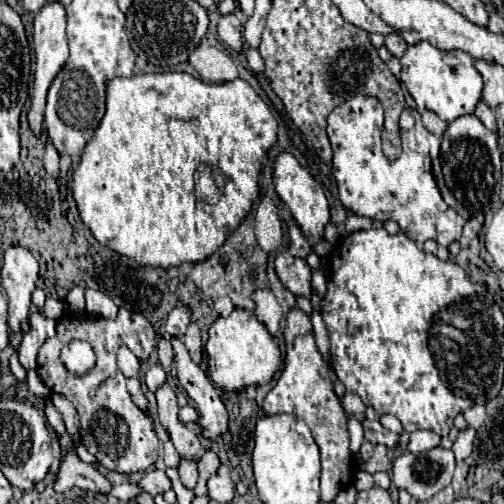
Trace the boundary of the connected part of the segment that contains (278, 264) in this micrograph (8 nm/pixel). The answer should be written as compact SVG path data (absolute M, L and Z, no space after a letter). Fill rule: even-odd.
M279 254L275 260L275 272L281 280L281 284L293 292L295 296L311 298L311 268L303 258L295 258L289 254Z

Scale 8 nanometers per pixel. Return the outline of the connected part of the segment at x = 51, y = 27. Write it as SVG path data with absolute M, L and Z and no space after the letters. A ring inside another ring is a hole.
M47 2L37 14L35 14L35 28L33 28L33 50L35 50L35 88L31 96L31 110L27 114L31 134L35 138L41 136L43 132L43 110L45 110L45 98L47 98L47 88L51 86L51 80L63 70L67 64L69 48L67 48L67 36L65 36L65 6L59 2Z

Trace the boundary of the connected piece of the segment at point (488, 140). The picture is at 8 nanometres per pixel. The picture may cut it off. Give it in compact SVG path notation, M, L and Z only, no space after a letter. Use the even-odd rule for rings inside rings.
M473 114L461 116L449 122L441 138L439 158L439 168L433 168L433 174L443 200L465 220L485 216L501 188L501 152L497 146L497 136Z

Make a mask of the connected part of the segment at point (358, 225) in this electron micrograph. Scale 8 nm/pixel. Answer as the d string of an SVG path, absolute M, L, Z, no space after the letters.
M349 214L347 220L345 220L345 230L351 234L351 232L357 232L357 230L367 230L367 228L371 228L371 224L373 224L371 218Z

